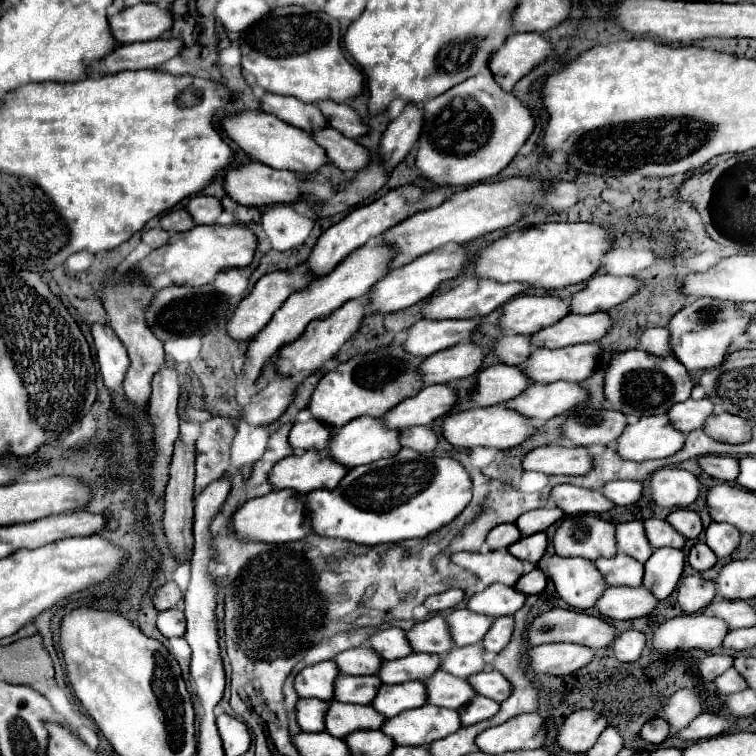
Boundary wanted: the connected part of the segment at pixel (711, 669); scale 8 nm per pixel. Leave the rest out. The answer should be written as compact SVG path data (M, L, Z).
M712 654L712 656L706 656L698 662L698 670L700 674L706 678L706 680L716 680L720 674L724 674L730 666L734 664L734 658L732 656L726 656L726 654Z

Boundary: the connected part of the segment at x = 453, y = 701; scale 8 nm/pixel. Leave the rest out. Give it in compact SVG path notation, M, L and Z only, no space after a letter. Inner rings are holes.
M438 670L434 676L424 680L424 684L428 690L428 704L450 708L450 710L462 708L476 696L468 680L456 678L444 670Z

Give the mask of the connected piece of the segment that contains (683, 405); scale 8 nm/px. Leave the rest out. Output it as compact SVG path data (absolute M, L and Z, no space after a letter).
M690 398L686 402L680 402L680 404L672 406L668 416L670 416L672 426L686 434L686 432L704 428L704 422L710 416L714 416L714 406L712 406L712 402L708 402L708 398L702 398L702 400Z

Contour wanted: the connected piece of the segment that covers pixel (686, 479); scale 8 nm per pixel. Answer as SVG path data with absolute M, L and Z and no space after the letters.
M660 468L650 480L652 500L662 508L686 508L700 496L700 482L682 468Z

